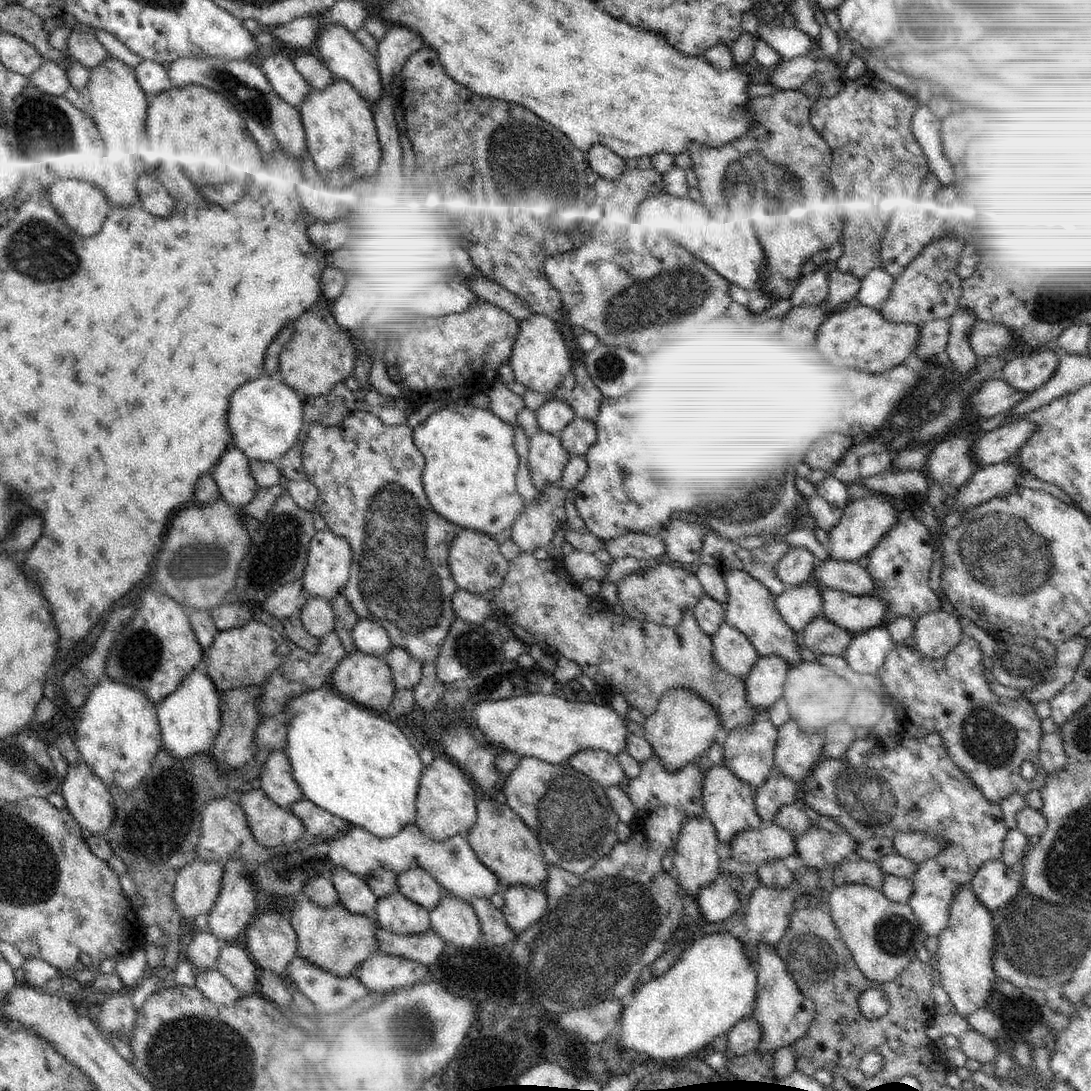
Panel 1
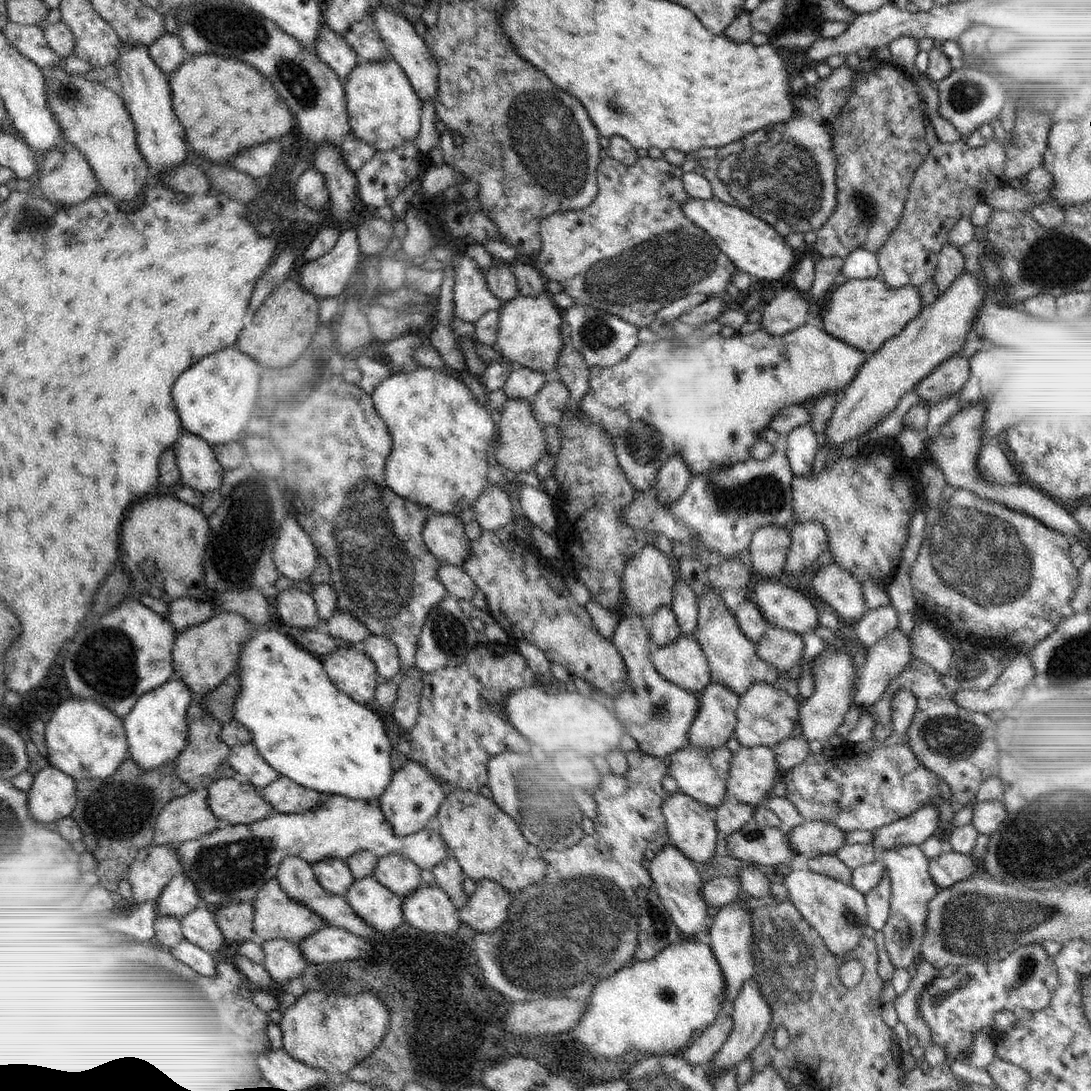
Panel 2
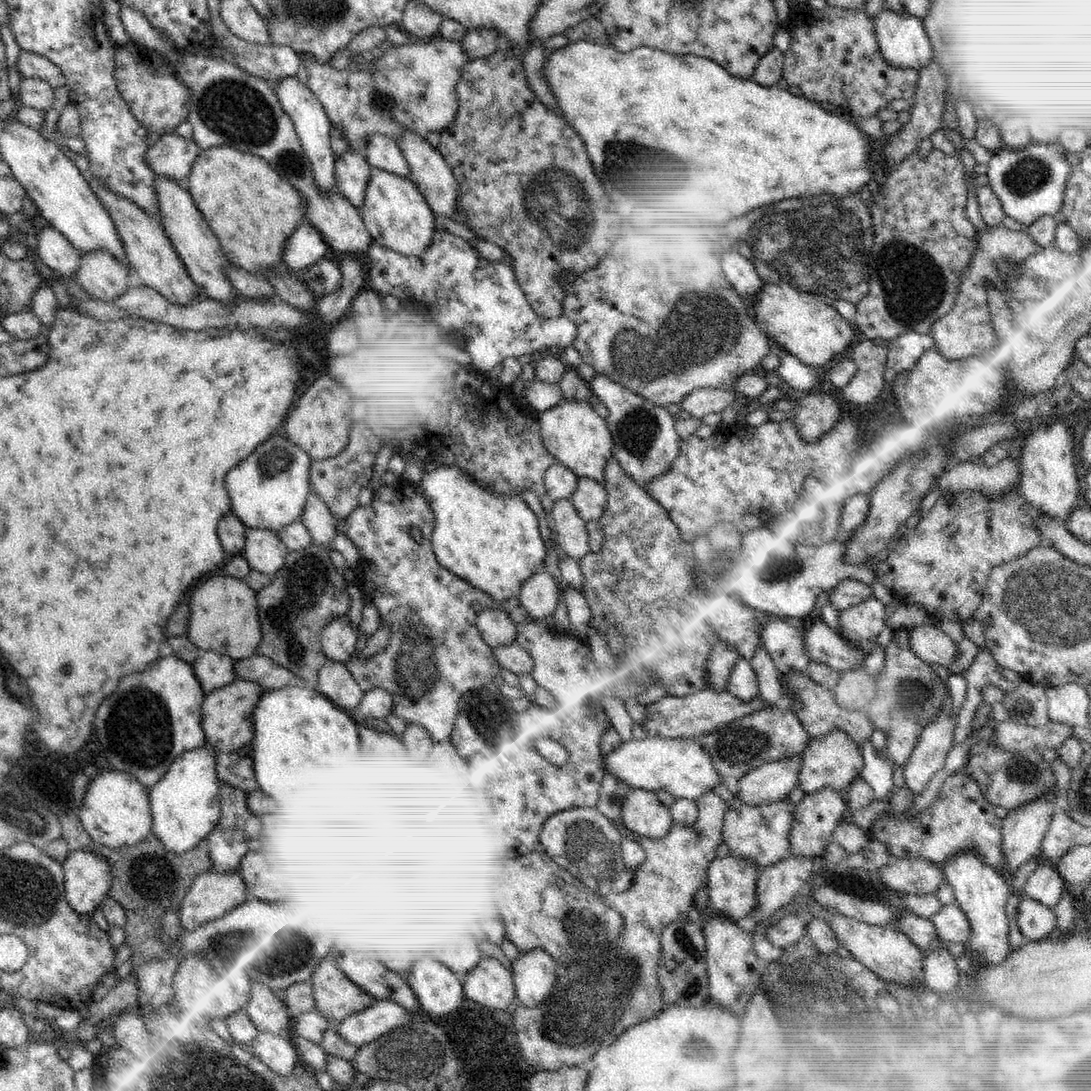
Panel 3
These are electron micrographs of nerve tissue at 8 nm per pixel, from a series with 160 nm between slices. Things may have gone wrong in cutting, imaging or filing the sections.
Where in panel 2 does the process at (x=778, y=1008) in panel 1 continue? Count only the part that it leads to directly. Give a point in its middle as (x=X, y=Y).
(x=751, y=1015)

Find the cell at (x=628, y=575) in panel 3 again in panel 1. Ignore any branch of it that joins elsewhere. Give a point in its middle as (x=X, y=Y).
(x=586, y=399)

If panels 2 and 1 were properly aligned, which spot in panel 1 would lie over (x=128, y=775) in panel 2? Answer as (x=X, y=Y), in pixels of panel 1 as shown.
(x=151, y=790)

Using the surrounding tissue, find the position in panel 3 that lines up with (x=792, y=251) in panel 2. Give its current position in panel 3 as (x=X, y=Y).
(x=829, y=328)

